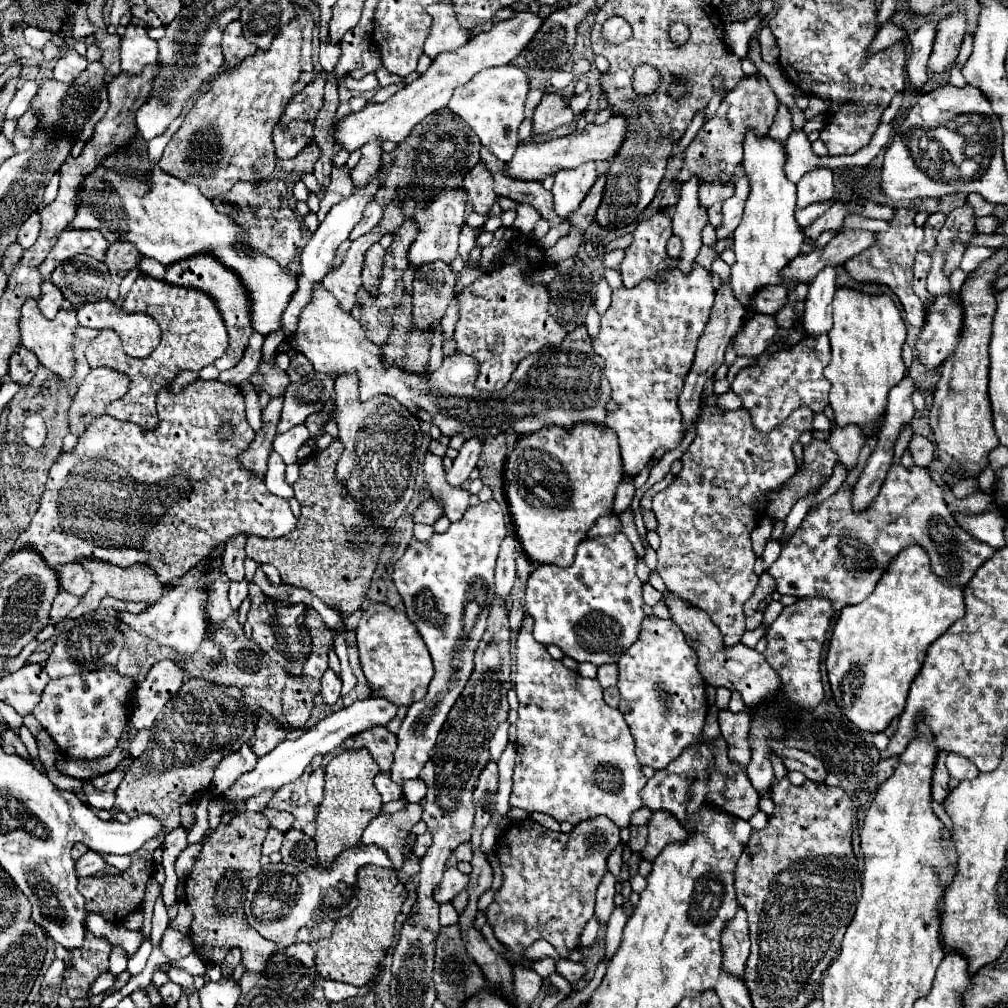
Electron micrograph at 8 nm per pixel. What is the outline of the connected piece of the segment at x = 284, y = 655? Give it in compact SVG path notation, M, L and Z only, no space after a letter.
M249 582L249 600L251 600L251 610L249 610L247 620L253 630L253 640L261 646L261 650L265 650L265 654L269 654L271 660L285 666L287 672L301 674L301 662L305 662L305 656L309 654L309 648L311 648L305 628L303 628L303 618L305 618L307 608L303 604L277 606L277 602L267 598L259 590L259 586L253 582Z

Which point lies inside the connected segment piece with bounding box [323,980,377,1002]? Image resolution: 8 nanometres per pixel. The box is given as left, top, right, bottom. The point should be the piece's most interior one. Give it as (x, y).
(334, 991)

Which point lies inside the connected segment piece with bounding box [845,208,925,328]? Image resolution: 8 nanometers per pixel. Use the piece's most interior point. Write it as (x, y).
(889, 262)

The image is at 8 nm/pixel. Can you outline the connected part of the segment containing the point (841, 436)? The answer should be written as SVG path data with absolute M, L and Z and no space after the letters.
M835 426L831 432L831 438L827 442L839 454L841 464L849 472L857 466L857 456L859 456L861 446L865 444L865 436L859 434L859 426L847 426L847 428Z

